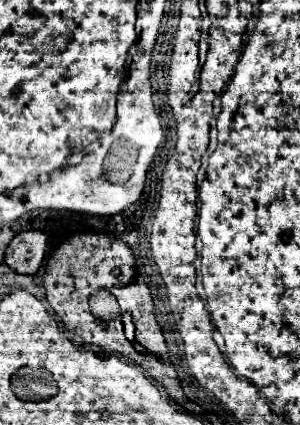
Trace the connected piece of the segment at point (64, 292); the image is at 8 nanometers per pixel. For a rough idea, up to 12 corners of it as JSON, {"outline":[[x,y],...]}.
{"outline":[[80,233],[50,255],[50,307],[78,345],[130,359],[122,321],[94,319],[92,291],[138,283],[122,241]]}

